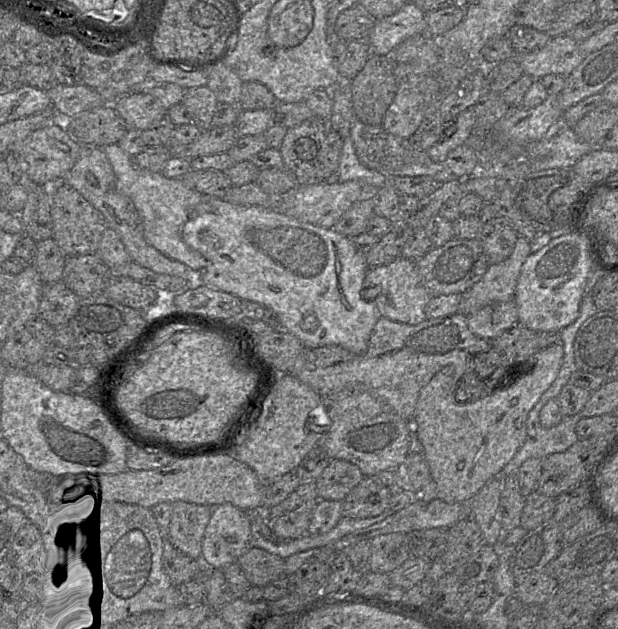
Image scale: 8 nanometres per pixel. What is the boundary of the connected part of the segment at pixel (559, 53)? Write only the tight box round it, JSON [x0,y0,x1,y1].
[510,35,586,80]

